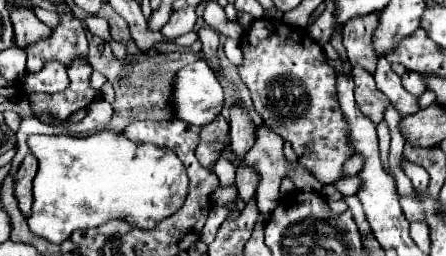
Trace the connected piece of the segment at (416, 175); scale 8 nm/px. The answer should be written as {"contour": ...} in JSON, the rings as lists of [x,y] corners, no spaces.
{"contour":[[[405,158],[401,160],[401,170],[407,174],[407,178],[413,182],[417,194],[423,194],[428,189],[428,173],[421,166],[413,164],[413,162],[407,162]]]}

